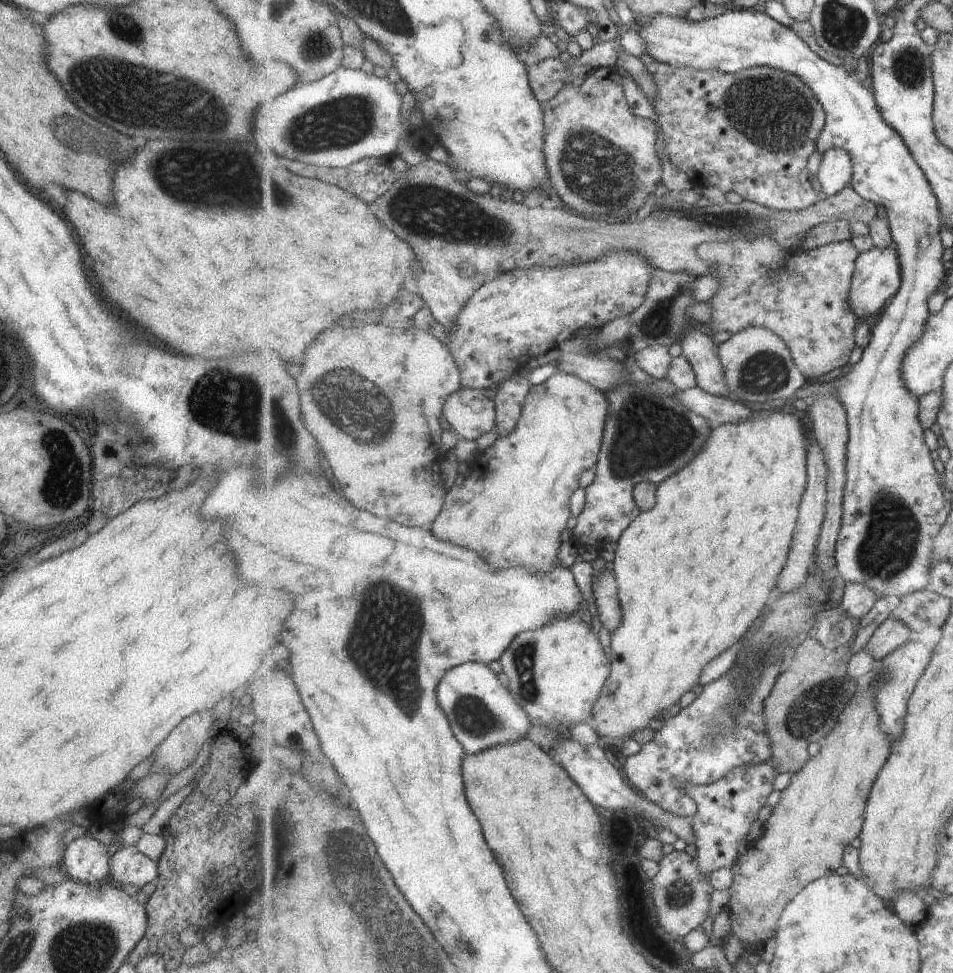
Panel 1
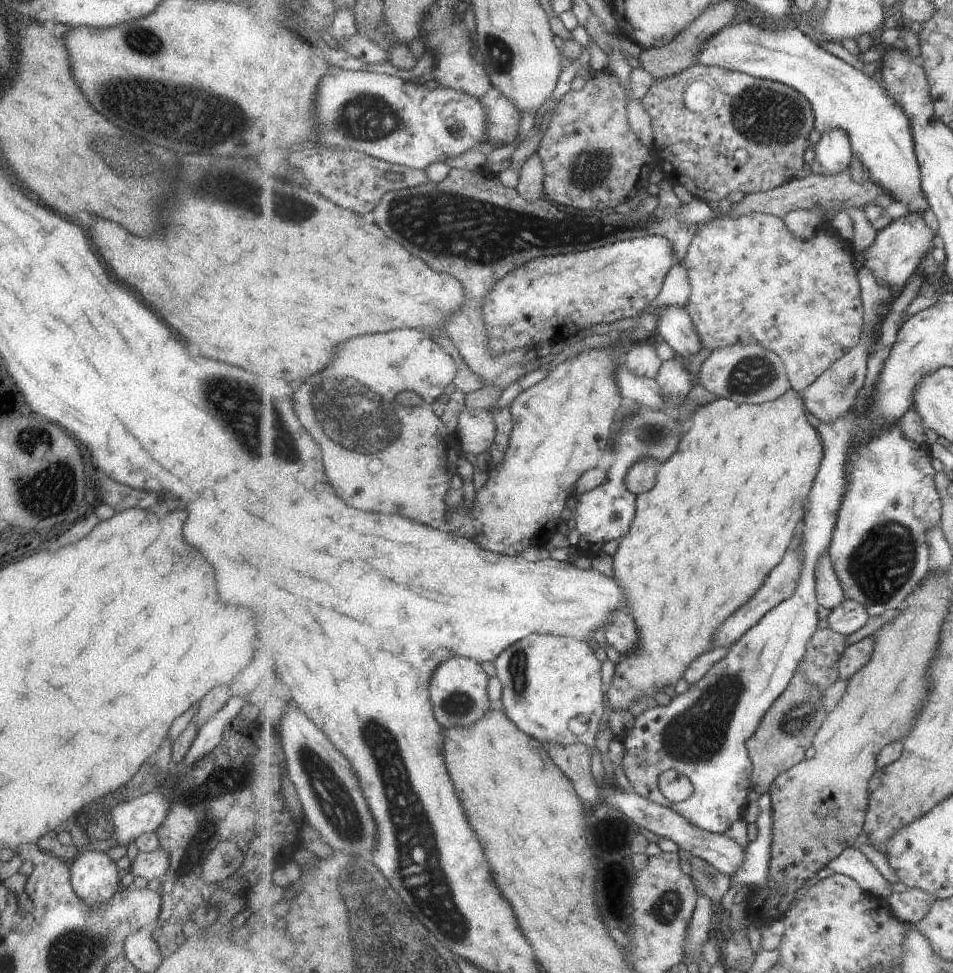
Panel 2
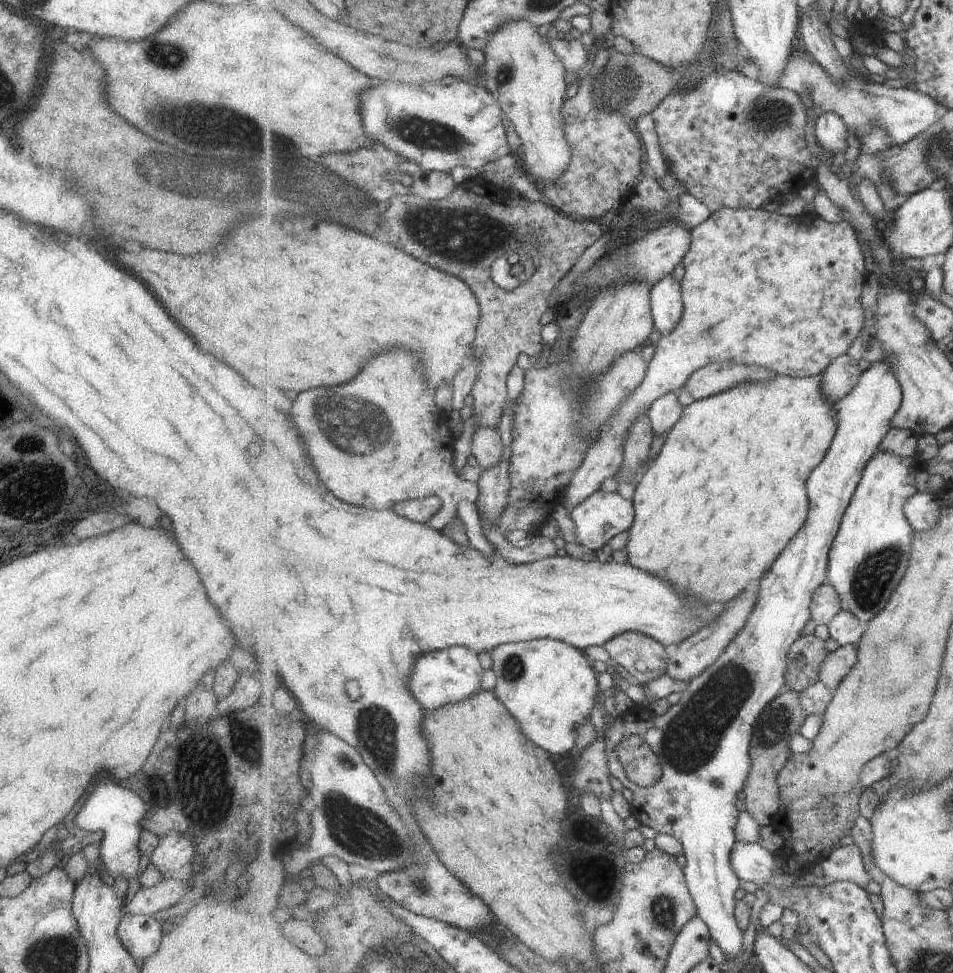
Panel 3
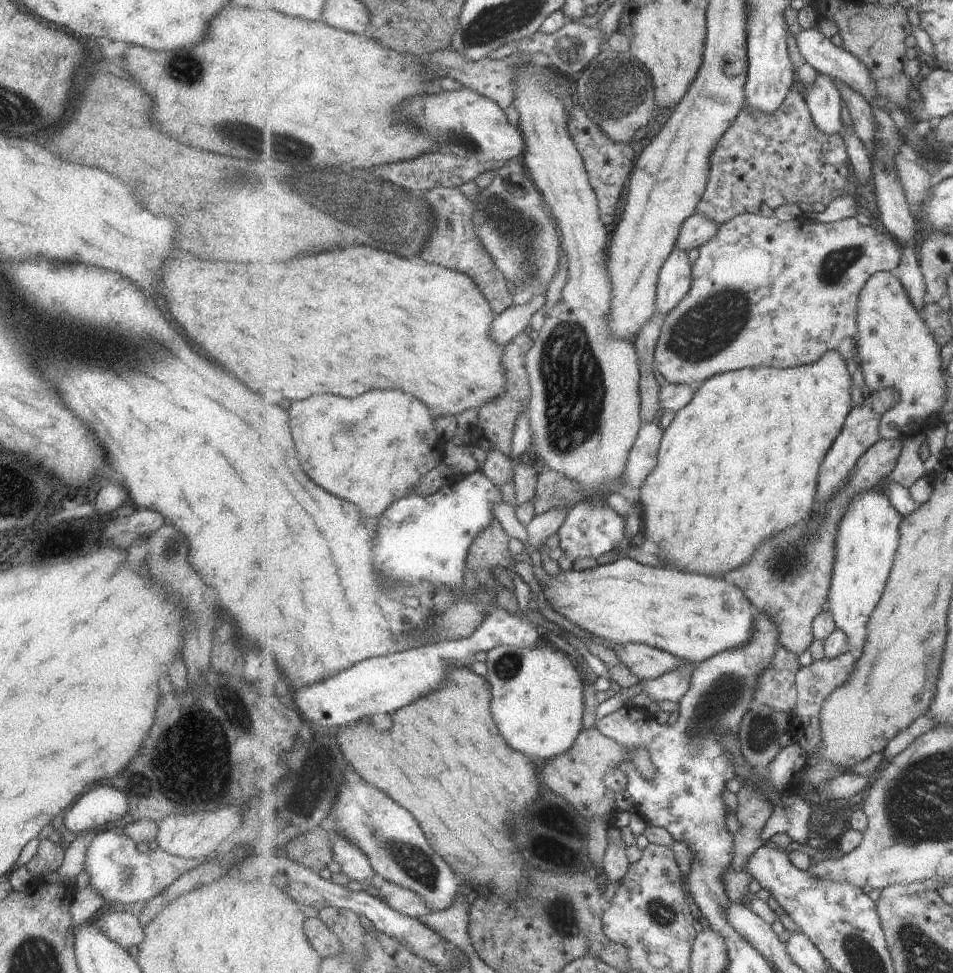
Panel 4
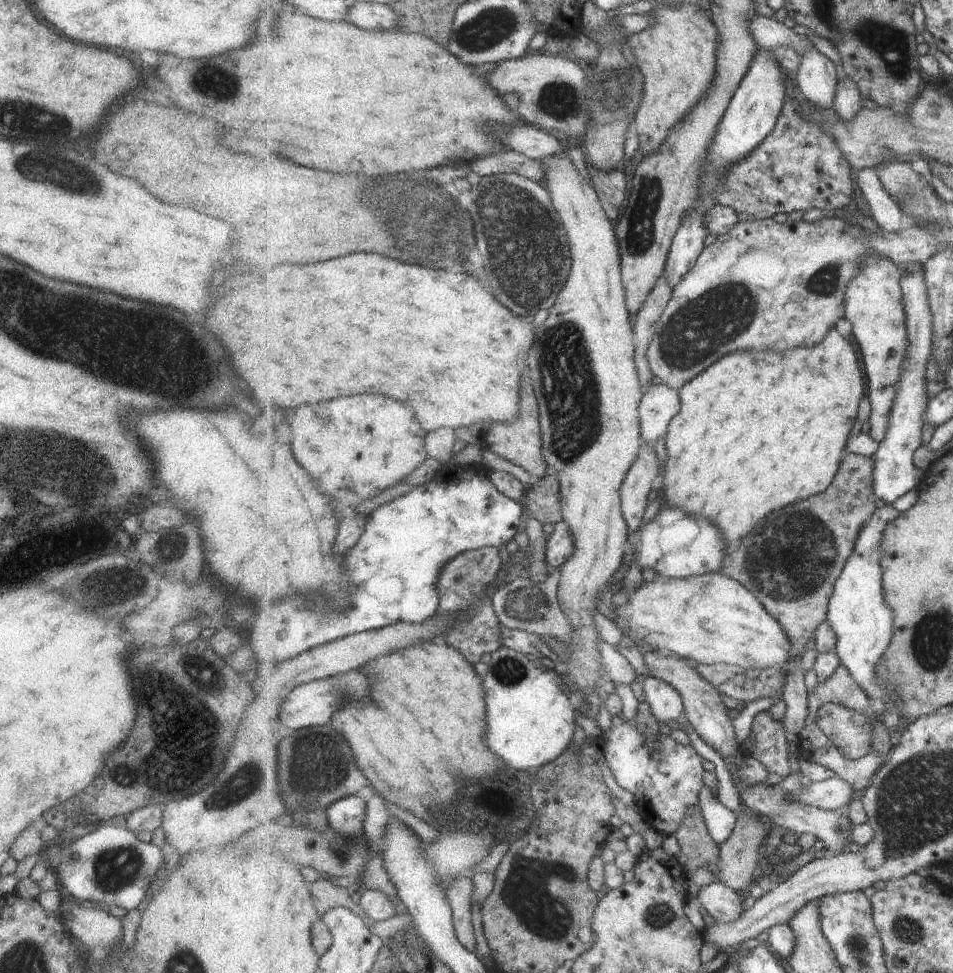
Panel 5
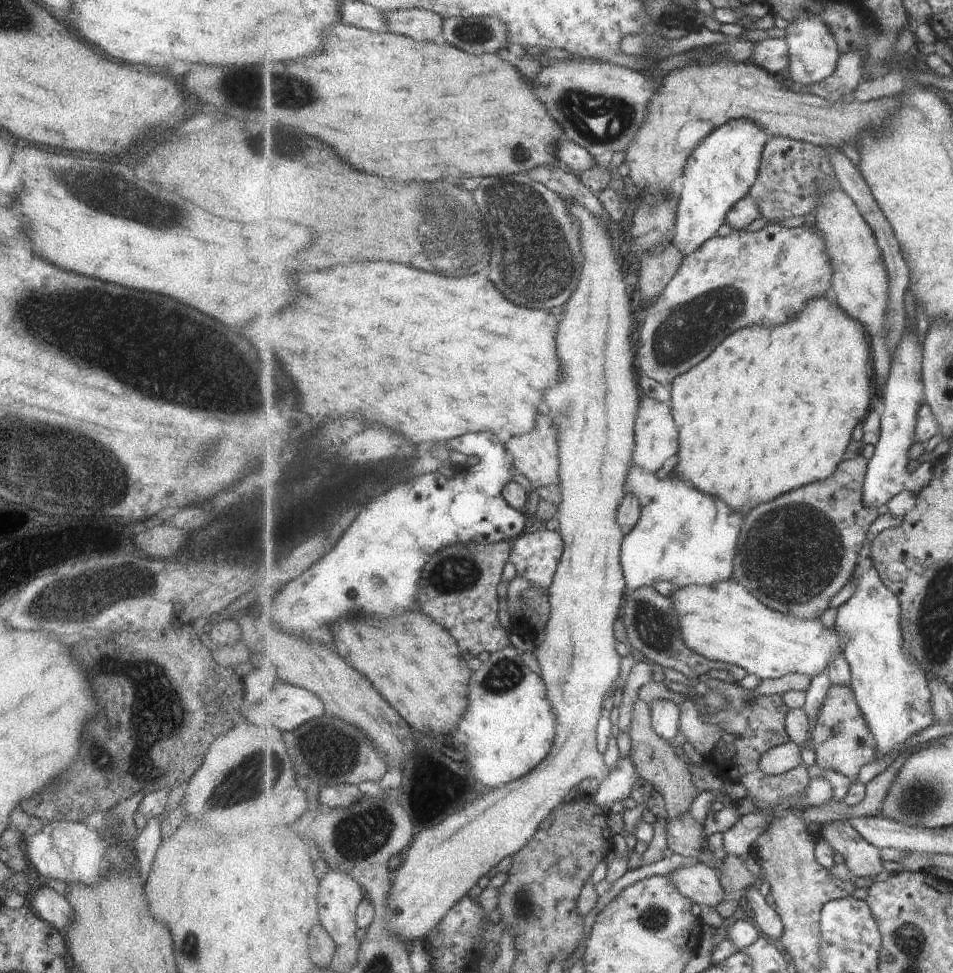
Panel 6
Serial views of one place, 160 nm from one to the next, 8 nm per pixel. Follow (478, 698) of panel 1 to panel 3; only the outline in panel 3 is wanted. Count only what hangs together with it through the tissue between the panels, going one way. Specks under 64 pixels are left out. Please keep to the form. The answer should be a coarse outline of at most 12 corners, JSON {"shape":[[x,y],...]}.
{"shape":[[475,651],[420,656],[410,687],[425,711],[482,690]]}

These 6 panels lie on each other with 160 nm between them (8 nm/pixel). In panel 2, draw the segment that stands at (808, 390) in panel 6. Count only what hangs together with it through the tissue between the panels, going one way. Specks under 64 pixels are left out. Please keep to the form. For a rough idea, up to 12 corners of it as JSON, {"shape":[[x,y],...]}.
{"shape":[[793,388],[701,405],[613,556],[626,716],[796,544],[824,442]]}

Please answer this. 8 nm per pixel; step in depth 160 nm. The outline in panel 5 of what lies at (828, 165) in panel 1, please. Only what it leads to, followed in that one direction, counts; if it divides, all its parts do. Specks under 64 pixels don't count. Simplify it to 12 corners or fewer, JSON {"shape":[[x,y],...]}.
{"shape":[[817,48],[796,84],[809,103],[835,110],[837,68]]}

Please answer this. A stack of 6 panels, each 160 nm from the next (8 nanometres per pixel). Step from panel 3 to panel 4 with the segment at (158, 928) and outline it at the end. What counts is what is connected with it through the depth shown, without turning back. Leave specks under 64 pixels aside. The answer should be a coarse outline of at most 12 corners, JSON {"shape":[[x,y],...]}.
{"shape":[[107,912],[94,920],[111,942],[137,947],[144,926],[131,913]]}

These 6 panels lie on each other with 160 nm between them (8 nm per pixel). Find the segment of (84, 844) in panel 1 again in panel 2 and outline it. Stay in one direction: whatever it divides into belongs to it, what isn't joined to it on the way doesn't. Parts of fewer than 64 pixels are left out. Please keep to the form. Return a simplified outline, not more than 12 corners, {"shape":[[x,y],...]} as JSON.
{"shape":[[81,851],[69,863],[73,893],[101,905],[121,874],[105,852]]}

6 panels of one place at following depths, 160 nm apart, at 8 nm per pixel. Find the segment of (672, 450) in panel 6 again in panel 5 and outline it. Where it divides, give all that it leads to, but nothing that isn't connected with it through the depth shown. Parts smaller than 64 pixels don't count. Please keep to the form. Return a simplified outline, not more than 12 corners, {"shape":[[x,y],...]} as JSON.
{"shape":[[651,385],[640,406],[641,432],[652,447],[666,434],[682,400],[678,390]]}

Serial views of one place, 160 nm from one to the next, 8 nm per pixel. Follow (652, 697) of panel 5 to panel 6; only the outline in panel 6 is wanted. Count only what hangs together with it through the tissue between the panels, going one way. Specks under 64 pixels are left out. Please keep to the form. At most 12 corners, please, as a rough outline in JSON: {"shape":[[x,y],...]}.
{"shape":[[657,699],[650,707],[655,732],[680,740],[680,705]]}

